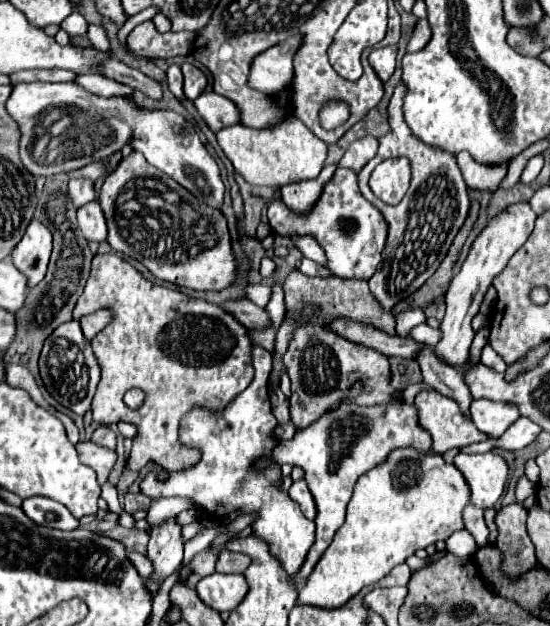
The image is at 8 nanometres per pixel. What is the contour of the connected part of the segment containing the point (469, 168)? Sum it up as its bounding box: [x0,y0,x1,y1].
[457,153,507,193]

